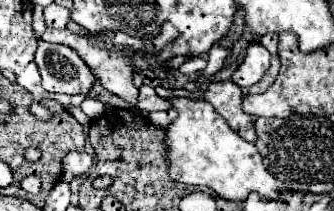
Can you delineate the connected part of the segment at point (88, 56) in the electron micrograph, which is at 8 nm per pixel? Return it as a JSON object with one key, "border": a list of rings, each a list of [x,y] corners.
{"border":[[[164,24],[162,30],[160,30],[160,34],[154,36],[154,40],[152,40],[152,46],[154,46],[154,48],[160,46],[158,54],[154,56],[154,50],[146,50],[146,48],[144,48],[144,42],[142,42],[140,38],[128,36],[128,34],[124,34],[124,32],[106,32],[106,34],[100,34],[100,36],[94,36],[94,34],[80,36],[80,34],[70,32],[68,28],[62,28],[62,30],[46,28],[46,32],[42,34],[42,40],[46,40],[46,42],[64,44],[64,46],[72,48],[72,50],[90,66],[90,70],[94,72],[94,76],[100,80],[100,84],[102,84],[106,90],[110,90],[112,94],[120,96],[122,100],[126,100],[126,102],[130,102],[130,104],[136,104],[136,100],[138,100],[138,88],[136,88],[134,82],[132,82],[132,76],[134,76],[134,74],[132,74],[132,72],[134,72],[134,62],[132,62],[132,58],[134,58],[136,54],[154,58],[154,64],[150,64],[150,68],[154,70],[156,78],[160,80],[160,86],[164,86],[166,90],[172,90],[172,86],[170,86],[168,80],[166,80],[166,78],[168,78],[168,70],[164,68],[166,62],[160,58],[162,48],[166,48],[166,44],[170,44],[172,38],[178,38],[178,30],[176,30],[176,28],[170,28],[170,24]]]}

